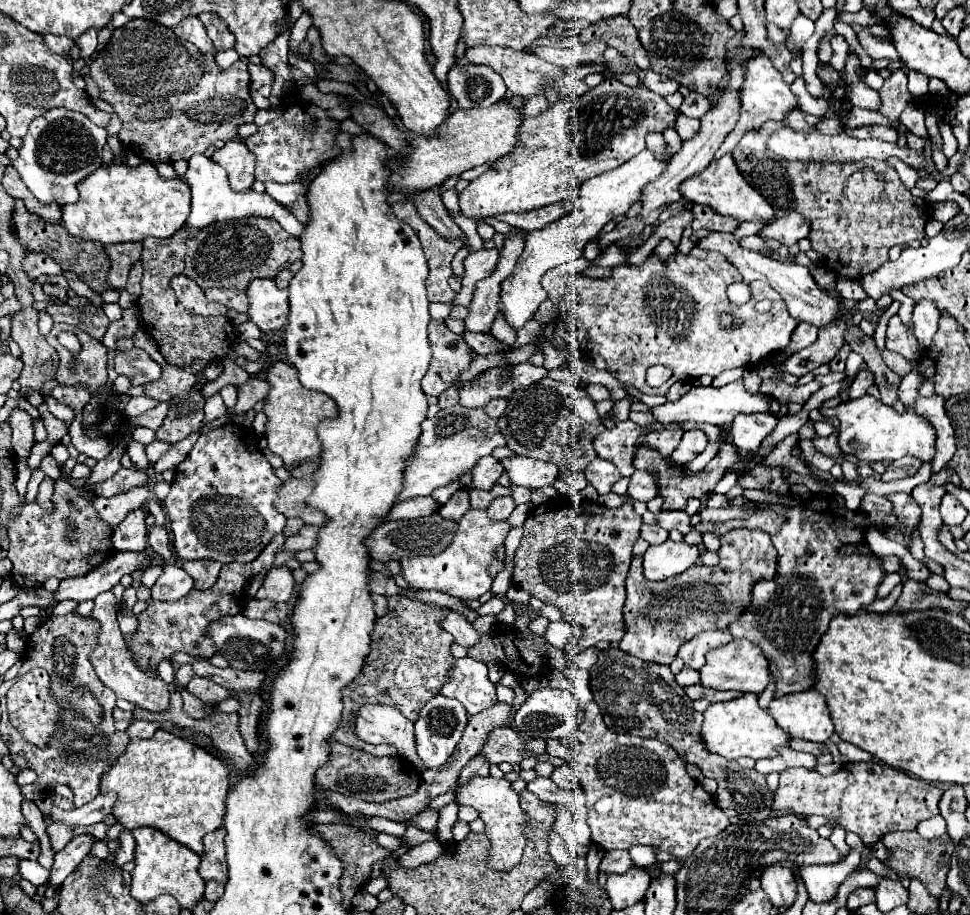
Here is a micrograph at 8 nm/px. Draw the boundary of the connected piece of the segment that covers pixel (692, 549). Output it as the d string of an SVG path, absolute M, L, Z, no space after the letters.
M664 541L660 545L648 547L644 553L644 577L650 581L668 579L686 571L698 557L698 547L684 541Z

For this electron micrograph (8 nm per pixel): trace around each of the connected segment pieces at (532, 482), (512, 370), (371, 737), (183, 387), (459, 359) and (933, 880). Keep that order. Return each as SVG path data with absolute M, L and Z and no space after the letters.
M514 455L510 459L502 459L502 465L510 475L512 483L528 489L540 489L552 485L558 479L558 467L548 461Z
M532 363L486 369L474 379L472 385L460 387L460 405L484 407L490 399L508 399L516 391L516 387L524 389L546 377L546 373L548 371L544 367L536 367Z
M364 705L356 717L356 735L366 743L392 743L398 753L420 771L426 769L414 751L414 723L402 717L398 709L386 705Z
M194 361L192 365L186 365L186 367L164 363L162 365L162 377L158 381L150 382L146 385L145 394L149 397L161 402L172 401L162 427L156 431L156 439L158 441L178 443L184 437L188 437L192 431L200 429L202 419L204 419L204 403L206 403L206 399L202 397L202 387L208 383L208 379L202 375L202 371L208 365L210 365L208 361Z
M432 319L428 333L432 361L426 375L422 377L422 391L426 395L440 395L456 381L458 373L470 365L472 357L464 337L452 333L444 321Z
M902 831L902 833L888 833L882 837L888 849L888 861L886 865L898 873L900 877L918 877L932 895L940 897L942 891L946 891L946 873L950 869L950 855L954 851L954 843L948 835L942 835L938 839L924 839L916 831Z

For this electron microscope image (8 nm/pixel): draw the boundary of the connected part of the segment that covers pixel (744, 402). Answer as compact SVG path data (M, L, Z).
M738 379L720 389L716 389L712 385L710 387L692 387L690 393L686 393L680 401L654 407L652 415L664 425L676 423L676 421L694 421L694 423L712 423L712 425L724 427L724 425L730 425L738 413L750 415L750 413L766 413L766 411L770 411L770 399L760 393L756 393L756 395L748 393L744 387L744 381Z

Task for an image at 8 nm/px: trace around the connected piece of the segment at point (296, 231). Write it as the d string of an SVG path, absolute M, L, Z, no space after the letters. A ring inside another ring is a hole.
M194 155L188 161L188 171L184 179L192 187L192 211L188 217L188 225L192 229L202 229L214 221L226 221L226 219L238 219L238 217L248 217L248 215L258 215L258 217L272 217L276 219L290 235L300 237L304 233L304 223L300 223L288 209L278 205L270 195L266 193L256 193L256 191L244 191L244 193L234 193L228 185L228 175L226 171L214 163L206 155Z

